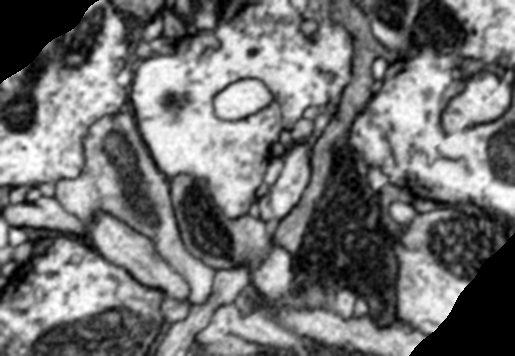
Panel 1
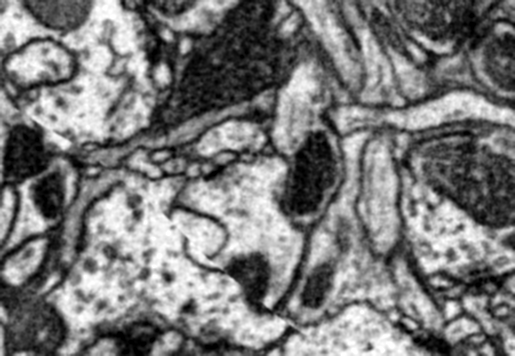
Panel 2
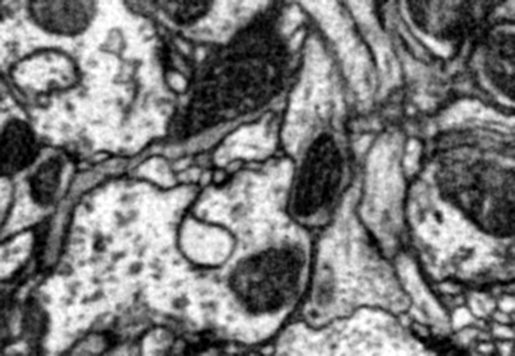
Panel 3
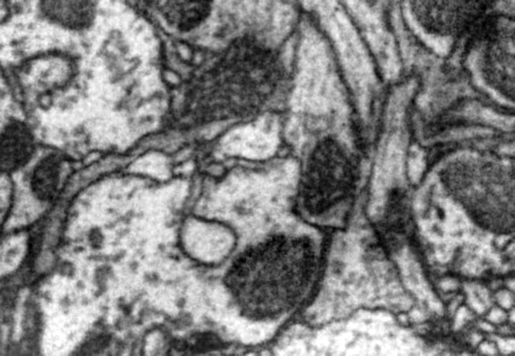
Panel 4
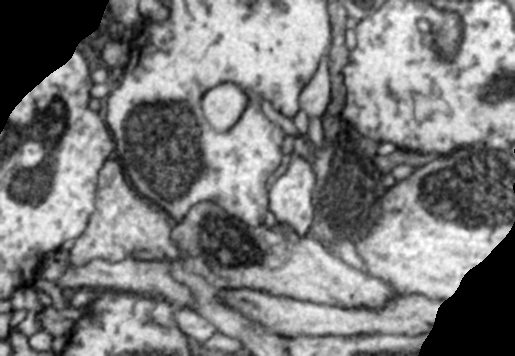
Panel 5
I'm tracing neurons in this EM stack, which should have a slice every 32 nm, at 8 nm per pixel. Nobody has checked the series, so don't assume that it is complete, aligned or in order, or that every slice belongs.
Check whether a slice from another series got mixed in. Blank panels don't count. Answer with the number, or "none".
none

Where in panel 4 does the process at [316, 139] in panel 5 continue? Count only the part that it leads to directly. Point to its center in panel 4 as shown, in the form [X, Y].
[184, 154]

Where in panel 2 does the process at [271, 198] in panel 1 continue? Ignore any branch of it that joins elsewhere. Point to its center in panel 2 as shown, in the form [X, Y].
[236, 134]

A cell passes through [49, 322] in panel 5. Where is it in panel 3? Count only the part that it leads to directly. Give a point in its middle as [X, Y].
[481, 303]

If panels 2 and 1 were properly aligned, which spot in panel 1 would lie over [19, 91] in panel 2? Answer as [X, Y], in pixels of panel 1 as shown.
[466, 68]

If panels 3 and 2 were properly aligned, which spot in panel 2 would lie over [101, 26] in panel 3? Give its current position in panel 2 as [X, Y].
[96, 18]

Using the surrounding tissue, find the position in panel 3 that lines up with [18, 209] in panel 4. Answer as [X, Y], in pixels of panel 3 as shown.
[20, 209]

